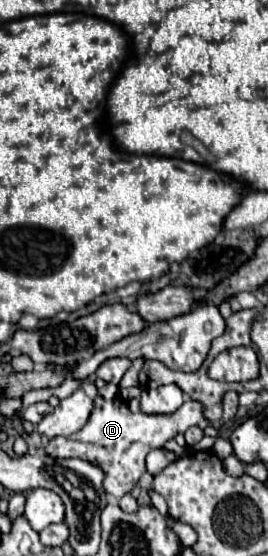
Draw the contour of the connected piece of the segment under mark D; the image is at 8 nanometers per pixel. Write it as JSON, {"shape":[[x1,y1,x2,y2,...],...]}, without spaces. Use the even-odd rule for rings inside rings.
{"shape":[[97,396,95,410,93,410,89,422,79,432,75,432,71,438,59,436,59,438,55,437,53,440,49,440,45,444,45,454,59,459,79,458,79,454,81,454,83,460,87,460,103,470,105,492,119,500,135,488,141,474,146,472,145,460,150,450,163,448,167,440,175,438,179,432,185,432,191,426,199,426,199,428,209,426,207,418,203,418,203,406,199,406,199,402,195,402,195,400,183,402,181,408,175,410,173,414,143,414,143,412,133,414,127,408,125,400,115,398,115,400,107,402,101,396]]}

